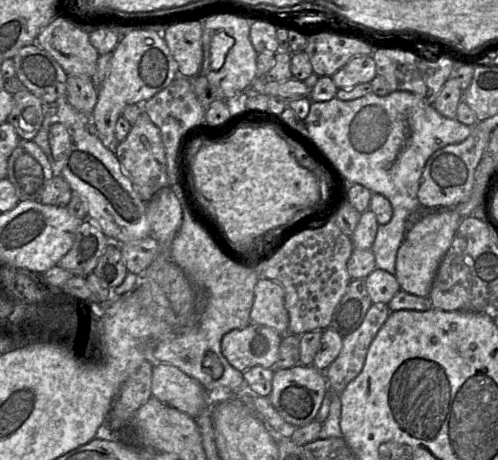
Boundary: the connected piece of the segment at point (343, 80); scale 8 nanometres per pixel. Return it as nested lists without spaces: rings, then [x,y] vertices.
[[[372,55],[353,57],[344,67],[331,76],[338,89],[349,89],[358,84],[371,82],[377,75]]]

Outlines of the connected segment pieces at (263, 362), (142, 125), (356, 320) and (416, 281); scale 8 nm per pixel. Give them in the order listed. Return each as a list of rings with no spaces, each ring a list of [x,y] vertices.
[[[251,323],[246,328],[226,333],[221,341],[221,350],[230,365],[240,372],[255,366],[270,369],[274,368],[278,360],[282,337],[280,333],[267,326]]]
[[[146,113],[140,114],[126,139],[114,145],[113,150],[145,203],[149,202],[160,189],[168,187],[167,160],[161,133]]]
[[[365,278],[352,279],[333,312],[329,327],[342,337],[350,334],[362,323],[371,304]]]
[[[438,209],[406,231],[396,255],[395,277],[401,290],[428,297],[438,266],[448,251],[462,218],[453,209]]]

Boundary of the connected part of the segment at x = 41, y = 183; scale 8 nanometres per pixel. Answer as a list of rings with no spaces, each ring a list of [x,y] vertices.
[[[19,139],[8,159],[7,178],[14,186],[20,201],[40,202],[43,190],[56,174],[55,164],[48,160],[46,154],[33,140]]]

